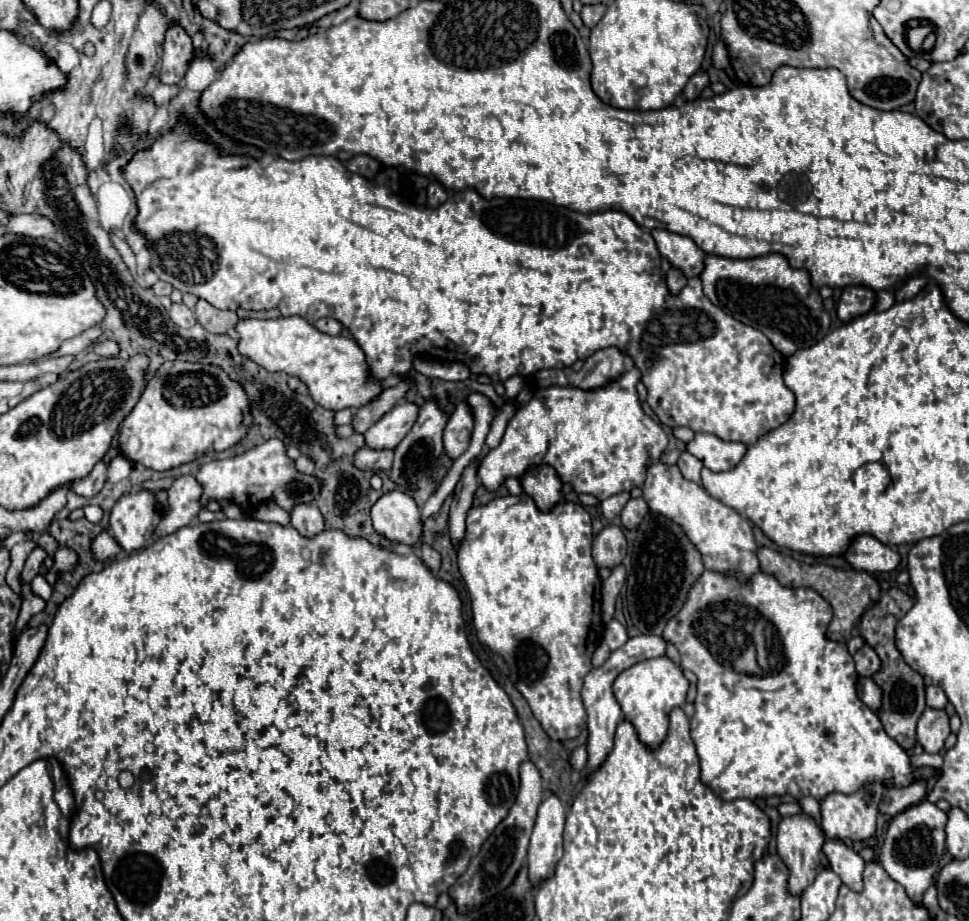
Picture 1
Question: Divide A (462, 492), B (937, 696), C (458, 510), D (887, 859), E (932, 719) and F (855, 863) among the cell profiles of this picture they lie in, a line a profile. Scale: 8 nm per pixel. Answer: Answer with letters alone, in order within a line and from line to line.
A C
B
D
E
F

